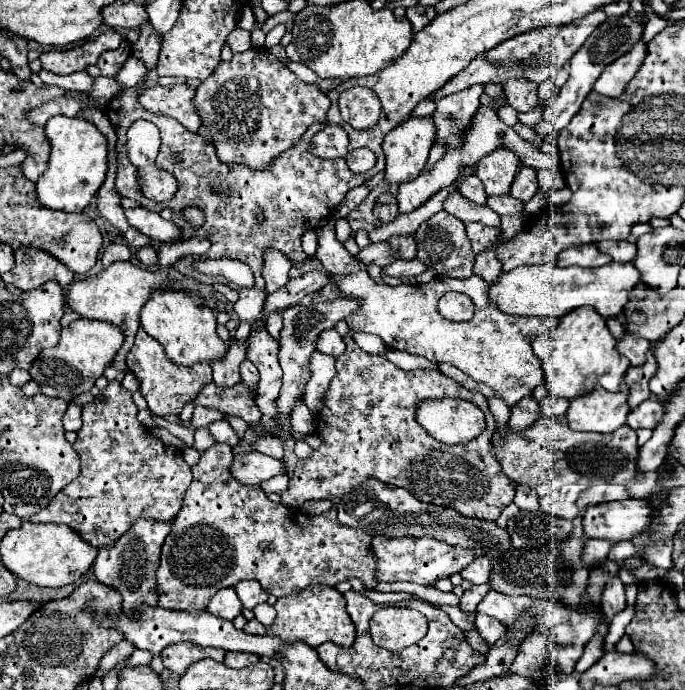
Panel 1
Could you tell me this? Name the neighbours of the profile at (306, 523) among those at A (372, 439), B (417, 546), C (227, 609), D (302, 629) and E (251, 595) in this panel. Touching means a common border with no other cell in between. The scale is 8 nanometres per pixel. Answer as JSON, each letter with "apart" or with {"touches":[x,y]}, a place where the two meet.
{"A":{"touches":[288,507]},"B":{"touches":[374,560]},"C":{"touches":[216,593]},"D":{"touches":[305,588]},"E":{"touches":[256,582]}}

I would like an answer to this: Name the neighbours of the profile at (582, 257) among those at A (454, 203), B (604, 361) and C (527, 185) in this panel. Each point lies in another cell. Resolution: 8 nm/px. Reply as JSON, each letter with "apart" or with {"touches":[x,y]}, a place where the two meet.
{"A":"apart","B":"apart","C":"apart"}

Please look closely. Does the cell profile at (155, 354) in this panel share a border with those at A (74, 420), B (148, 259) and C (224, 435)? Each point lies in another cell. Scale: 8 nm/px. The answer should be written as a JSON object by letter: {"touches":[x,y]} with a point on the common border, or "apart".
{"A":"apart","B":"apart","C":"apart"}

